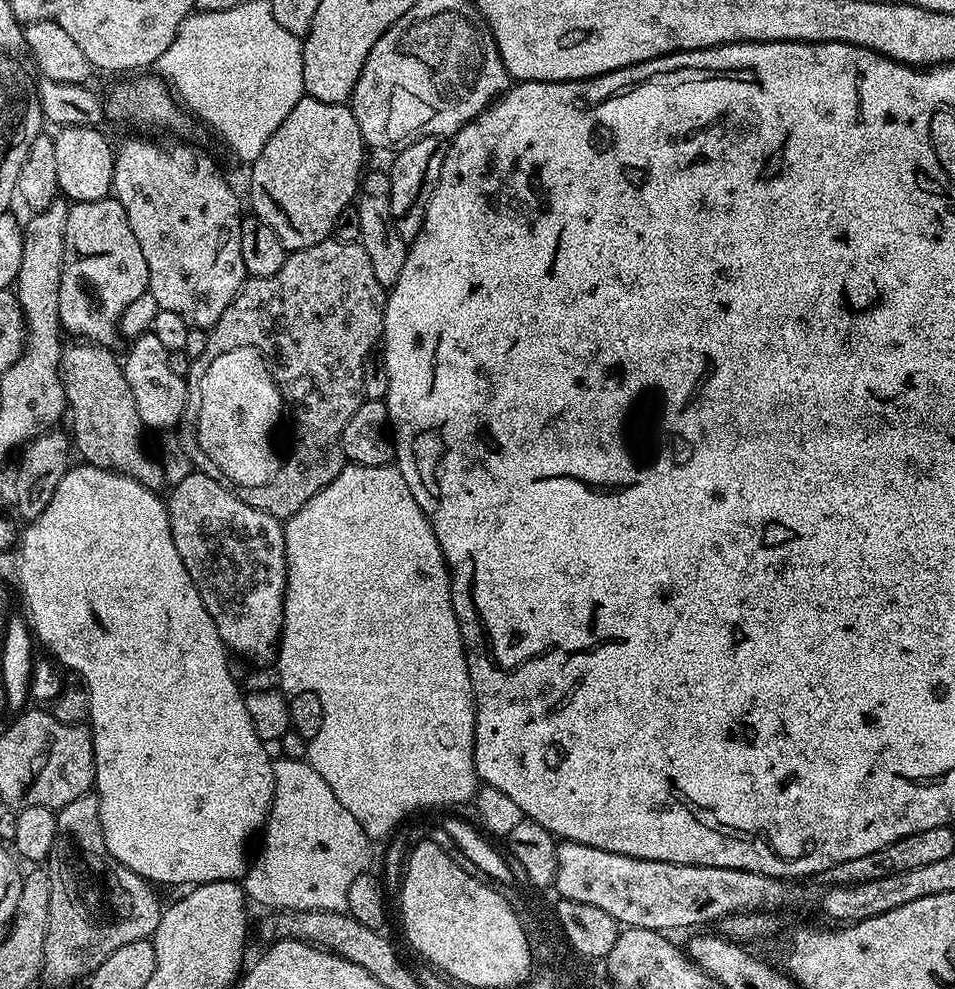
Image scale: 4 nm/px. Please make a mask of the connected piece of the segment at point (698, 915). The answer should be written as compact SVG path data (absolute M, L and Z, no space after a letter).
M566 840L556 845L556 853L558 854L558 870L556 871L555 891L560 891L559 895L566 900L574 902L586 902L586 906L598 906L598 910L606 910L606 914L610 914L610 918L614 918L616 923L629 928L645 928L651 932L664 932L668 928L692 928L697 926L708 926L708 923L719 922L725 916L734 914L735 912L754 912L757 910L781 910L780 908L790 908L794 904L800 903L804 898L804 890L796 885L788 878L779 876L767 876L766 874L754 874L750 870L730 870L729 868L715 868L714 866L694 866L693 864L675 864L674 862L658 862L657 860L639 860L633 856L623 856L622 854L614 854L610 850L598 850L594 846L586 846L579 844L573 840Z

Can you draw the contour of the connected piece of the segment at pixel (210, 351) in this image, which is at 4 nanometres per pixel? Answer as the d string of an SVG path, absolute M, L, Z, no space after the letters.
M326 239L322 242L318 242L314 246L310 246L309 248L297 248L295 250L289 251L288 257L286 258L286 262L282 266L282 270L278 270L278 274L274 274L270 278L258 278L257 276L253 276L251 278L245 279L244 284L240 287L240 292L235 296L234 299L230 302L230 306L226 306L226 310L222 314L222 318L218 318L218 322L213 326L212 329L208 332L208 341L206 342L206 350L202 350L202 359L210 360L212 356L216 356L216 354L220 354L222 350L252 350L258 358L260 358L260 362L262 362L262 366L264 366L264 370L266 370L266 374L268 374L268 380L270 380L270 384L272 384L272 388L274 388L274 392L276 392L276 396L278 396L278 400L280 400L280 404L282 404L282 408L284 408L284 434L286 434L286 442L288 442L288 452L286 452L286 460L284 460L284 466L280 468L280 472L278 472L278 480L274 480L272 482L272 486L270 488L266 488L266 490L262 490L262 484L260 484L260 490L256 492L256 494L252 494L252 496L243 496L242 502L246 502L246 506L254 506L258 510L262 510L266 514L270 514L271 516L276 517L277 520L284 522L287 521L288 517L295 514L298 510L302 510L302 506L305 504L307 500L310 498L314 498L314 494L318 494L318 490L322 490L329 484L330 482L334 482L334 478L338 478L338 474L345 466L344 459L344 451L340 449L340 435L342 434L342 430L346 430L346 422L350 422L350 418L354 418L354 410L358 410L358 406L361 402L365 400L364 396L364 365L368 363L370 357L373 355L372 347L379 345L381 343L382 337L384 335L384 302L386 299L386 290L383 286L378 282L378 278L374 274L374 269L370 267L370 254L366 254L366 250L363 248L359 242L355 244L347 244L346 242L338 242L334 239Z

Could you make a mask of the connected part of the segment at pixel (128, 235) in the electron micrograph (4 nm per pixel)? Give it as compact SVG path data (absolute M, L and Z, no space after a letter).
M114 198L106 200L95 200L94 202L82 202L81 204L73 203L68 209L68 221L66 222L66 234L64 235L64 269L62 270L62 286L58 294L58 314L60 315L60 327L65 333L73 332L76 338L100 338L96 336L112 336L117 335L120 319L126 310L126 306L130 306L130 302L134 302L134 298L138 298L143 292L148 291L148 267L146 266L146 258L142 254L142 246L138 246L138 238L134 238L134 230L130 230L130 222L126 218L126 210Z

